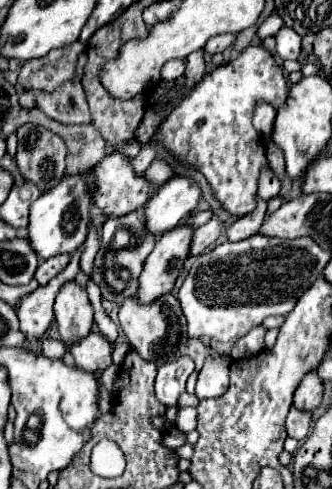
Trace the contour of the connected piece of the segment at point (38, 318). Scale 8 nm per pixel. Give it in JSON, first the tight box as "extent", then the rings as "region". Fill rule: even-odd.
{"extent":[17,250,81,342],"region":[[[77,250],[71,256],[69,266],[59,276],[55,276],[47,286],[39,286],[35,292],[21,298],[21,304],[17,310],[19,328],[21,332],[25,332],[25,338],[29,342],[41,340],[49,330],[53,322],[53,302],[55,302],[57,290],[65,284],[65,280],[73,280],[77,276],[79,258],[81,258],[81,250]]]}

